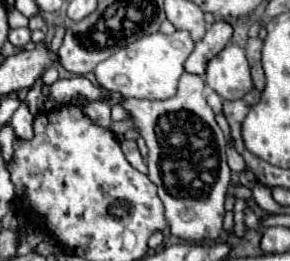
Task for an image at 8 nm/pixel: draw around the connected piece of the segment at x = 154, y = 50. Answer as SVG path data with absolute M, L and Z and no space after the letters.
M176 31L172 35L154 33L146 39L138 39L126 47L120 47L114 55L96 65L96 81L112 91L120 91L124 97L136 99L170 99L178 87L178 79L184 73L184 61L194 51L194 41L188 31Z

